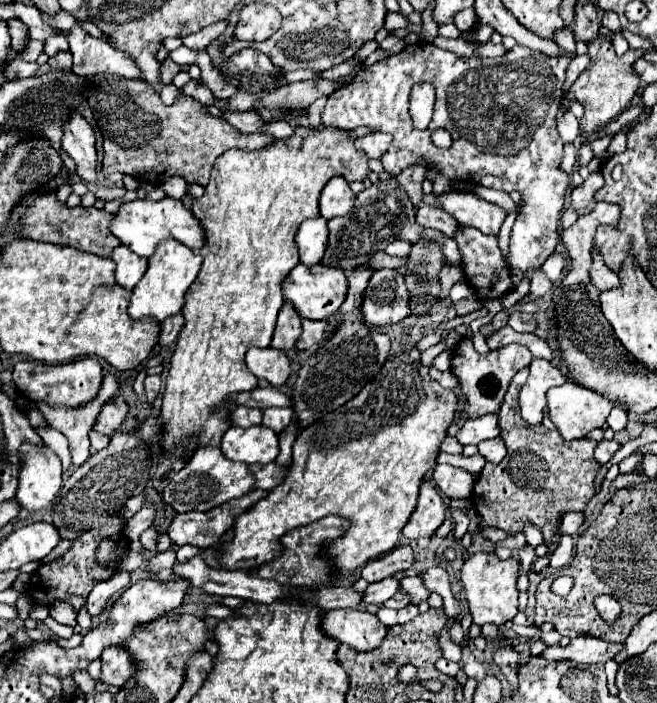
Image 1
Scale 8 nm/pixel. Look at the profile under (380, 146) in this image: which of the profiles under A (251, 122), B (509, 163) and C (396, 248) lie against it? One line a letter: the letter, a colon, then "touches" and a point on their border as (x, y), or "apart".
A: apart
B: touches (390, 142)
C: apart

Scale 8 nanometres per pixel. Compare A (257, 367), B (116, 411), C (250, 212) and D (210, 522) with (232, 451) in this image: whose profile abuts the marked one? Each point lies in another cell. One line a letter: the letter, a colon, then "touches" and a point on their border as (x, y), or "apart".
A: apart
B: apart
C: touches (223, 434)
D: apart

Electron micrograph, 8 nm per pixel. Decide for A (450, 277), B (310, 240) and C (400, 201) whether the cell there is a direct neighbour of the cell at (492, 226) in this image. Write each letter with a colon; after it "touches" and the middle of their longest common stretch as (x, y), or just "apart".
A: apart
B: apart
C: apart

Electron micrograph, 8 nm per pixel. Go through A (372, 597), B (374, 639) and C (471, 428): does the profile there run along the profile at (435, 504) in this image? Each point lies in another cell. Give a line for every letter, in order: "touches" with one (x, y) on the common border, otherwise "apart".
A: apart
B: apart
C: apart

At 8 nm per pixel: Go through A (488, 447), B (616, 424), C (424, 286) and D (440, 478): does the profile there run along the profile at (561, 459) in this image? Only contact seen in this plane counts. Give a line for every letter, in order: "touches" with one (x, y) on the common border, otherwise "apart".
A: touches (503, 458)
B: apart
C: apart
D: touches (473, 488)

